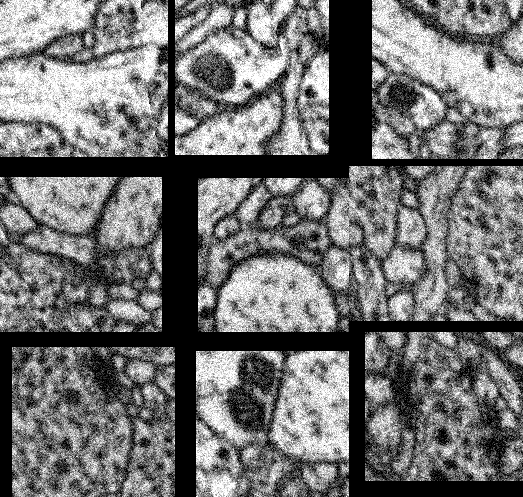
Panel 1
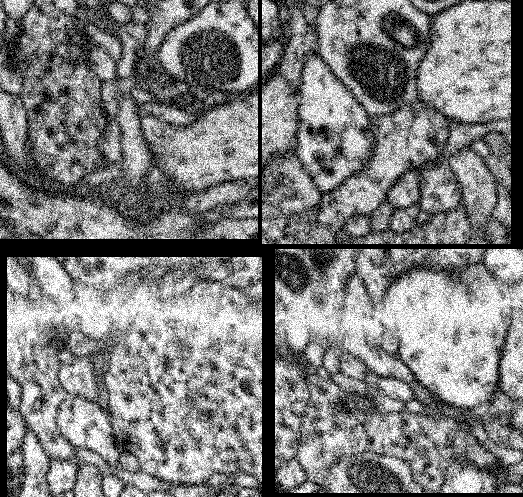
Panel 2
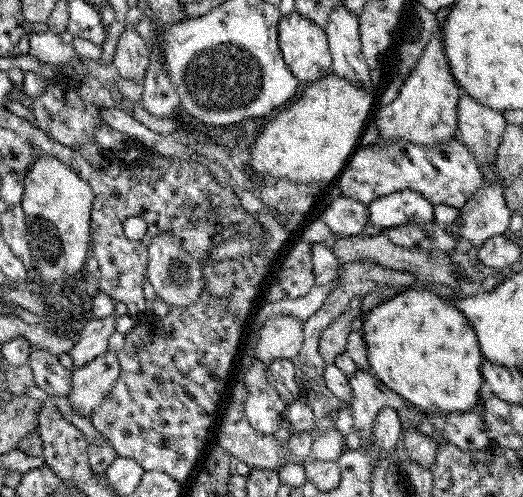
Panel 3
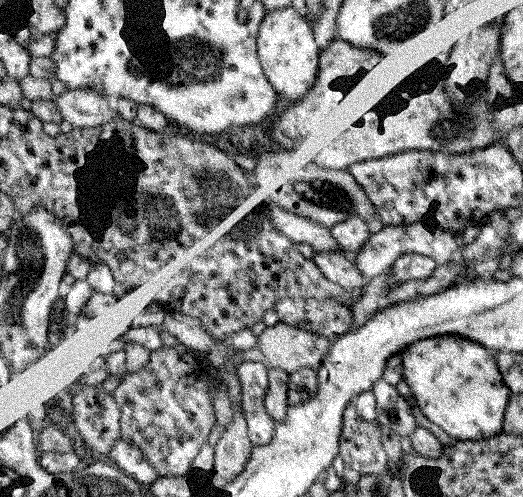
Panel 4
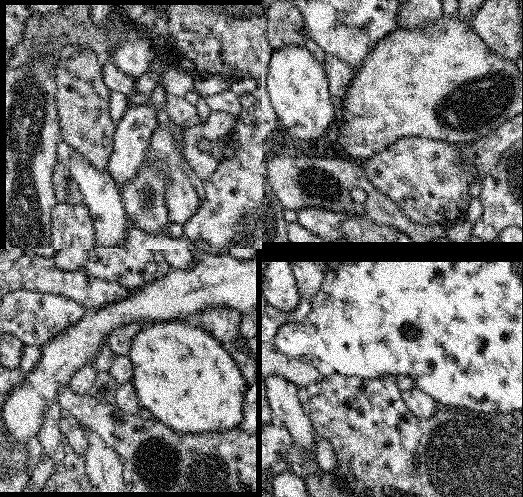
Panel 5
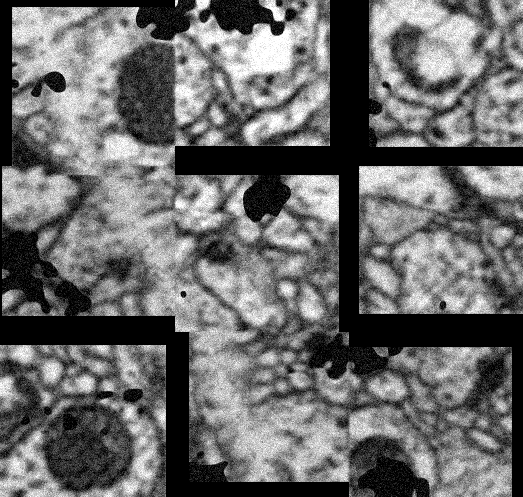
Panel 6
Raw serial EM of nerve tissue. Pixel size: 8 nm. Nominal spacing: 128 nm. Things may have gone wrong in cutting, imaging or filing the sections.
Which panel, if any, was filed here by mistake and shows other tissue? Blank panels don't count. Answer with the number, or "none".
6

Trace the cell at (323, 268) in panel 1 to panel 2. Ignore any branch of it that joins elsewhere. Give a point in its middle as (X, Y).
(504, 258)

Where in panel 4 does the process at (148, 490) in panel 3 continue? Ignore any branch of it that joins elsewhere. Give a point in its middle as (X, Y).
(174, 492)

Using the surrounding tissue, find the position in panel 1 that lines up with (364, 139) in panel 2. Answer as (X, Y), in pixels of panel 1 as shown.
(227, 476)

